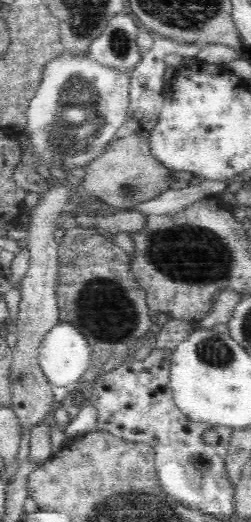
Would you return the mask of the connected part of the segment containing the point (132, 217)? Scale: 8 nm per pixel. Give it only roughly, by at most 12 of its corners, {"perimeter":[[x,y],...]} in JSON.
{"perimeter":[[75,210],[78,226],[132,233],[144,229],[146,215],[124,210],[110,215]]}

